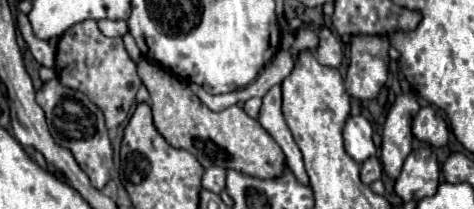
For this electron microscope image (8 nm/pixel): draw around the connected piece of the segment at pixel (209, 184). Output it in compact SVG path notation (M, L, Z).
M212 165L202 175L202 187L214 193L220 193L224 189L224 177L226 177L226 169Z

